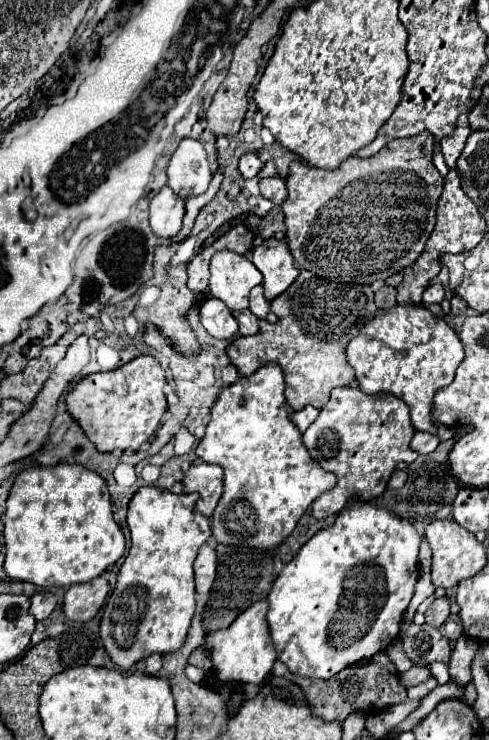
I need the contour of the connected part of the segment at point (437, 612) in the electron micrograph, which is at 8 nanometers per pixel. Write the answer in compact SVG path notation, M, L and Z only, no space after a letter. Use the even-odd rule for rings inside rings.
M441 597L441 599L435 599L429 609L425 611L425 617L427 617L427 623L433 625L433 627L441 627L447 617L449 617L449 599L447 597Z

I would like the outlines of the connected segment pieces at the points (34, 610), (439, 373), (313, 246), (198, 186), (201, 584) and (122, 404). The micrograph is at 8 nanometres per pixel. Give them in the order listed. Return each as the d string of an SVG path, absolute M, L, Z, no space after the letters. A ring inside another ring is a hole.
M49 591L37 593L37 595L31 597L31 615L37 621L43 621L53 613L55 605L57 605L57 597L53 593L49 593Z
M397 305L389 311L379 311L373 321L369 321L363 331L349 341L347 345L347 361L355 369L355 377L359 381L359 387L365 393L393 393L395 397L403 399L411 411L411 423L417 431L433 431L431 421L431 405L437 389L447 387L453 381L457 365L463 361L463 347L457 337L457 333L447 325L441 317L435 317L427 307L423 305Z
M421 133L409 139L395 139L369 159L353 155L333 171L293 161L287 175L289 195L281 209L287 225L287 245L297 267L329 281L371 285L377 279L387 279L413 265L435 227L437 201L443 191L443 179L431 161L431 151L433 137Z
M183 139L167 165L167 185L181 199L207 191L213 177L207 153L199 141Z
M203 545L195 559L195 585L199 595L207 595L215 581L215 567L217 567L217 555L215 549L209 545Z
M139 355L115 371L87 375L67 395L67 407L97 451L137 451L153 437L163 413L167 411L163 387L165 371L159 361L151 355Z

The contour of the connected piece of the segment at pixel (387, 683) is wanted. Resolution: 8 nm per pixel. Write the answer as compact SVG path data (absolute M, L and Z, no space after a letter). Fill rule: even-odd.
M381 651L375 653L367 663L363 665L351 665L345 667L341 673L337 673L333 679L325 681L325 679L305 679L305 677L295 677L293 673L289 673L287 665L281 661L275 661L273 665L273 673L293 679L307 695L309 707L313 709L313 713L325 721L345 721L349 713L361 709L367 715L371 713L379 713L381 709L387 709L389 705L397 705L403 703L407 699L407 689L399 683L397 679L397 671L395 665L391 663L391 659Z

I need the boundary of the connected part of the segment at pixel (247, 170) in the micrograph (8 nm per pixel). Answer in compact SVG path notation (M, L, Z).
M253 151L243 153L241 159L239 159L239 171L241 171L241 175L243 175L245 179L257 177L259 171L261 171L261 167L263 167L263 161L261 161L259 155L253 153Z

